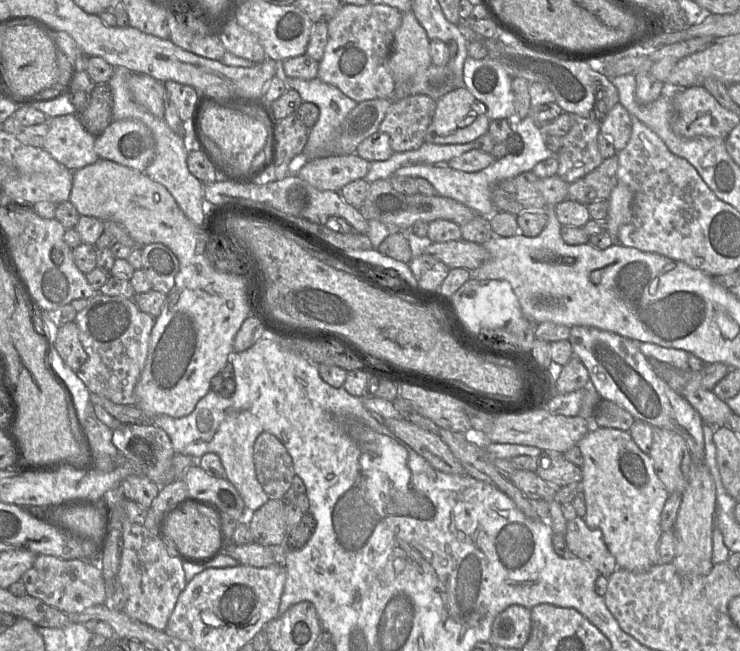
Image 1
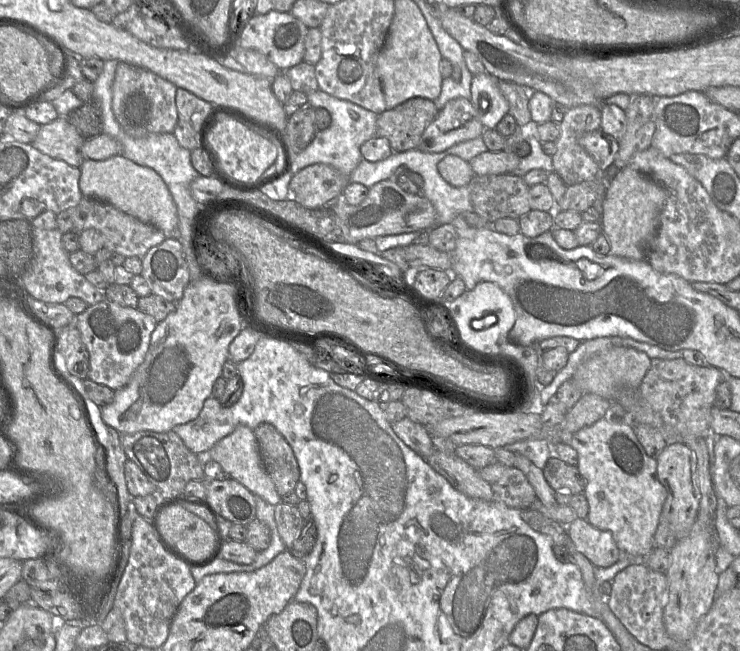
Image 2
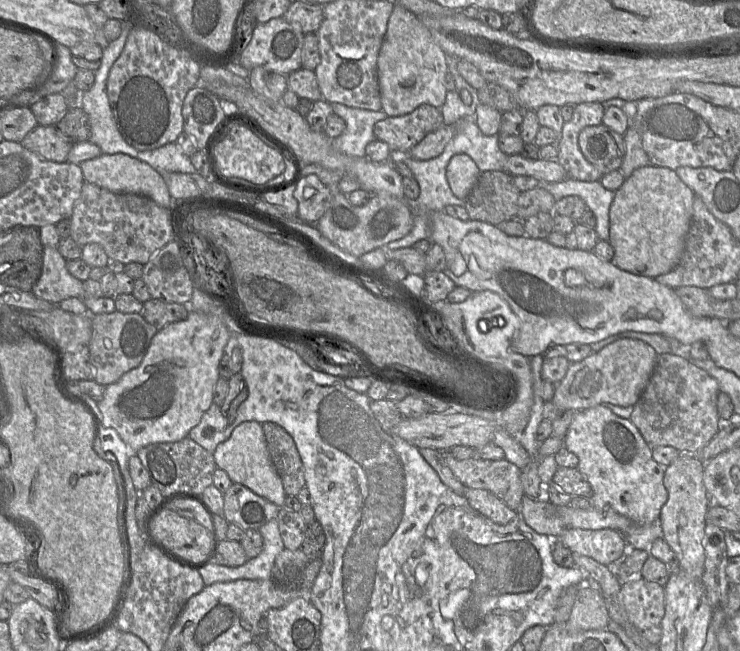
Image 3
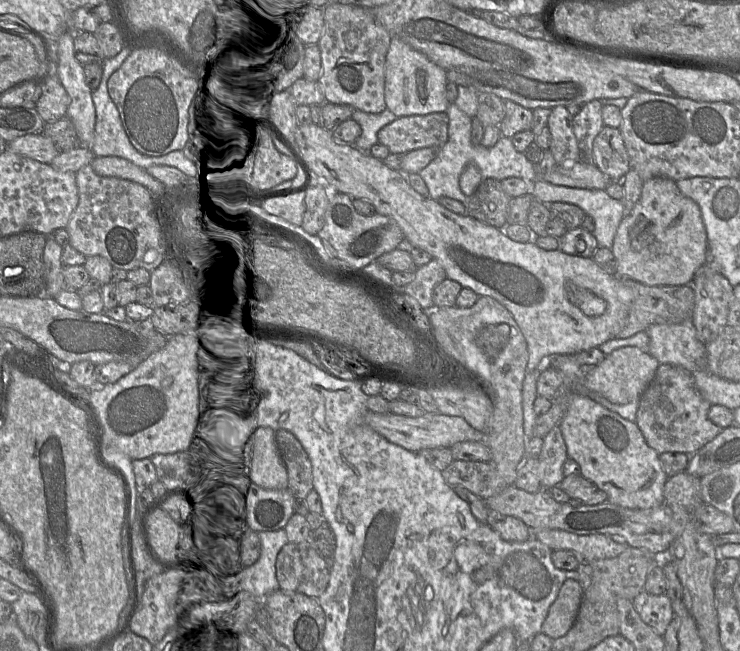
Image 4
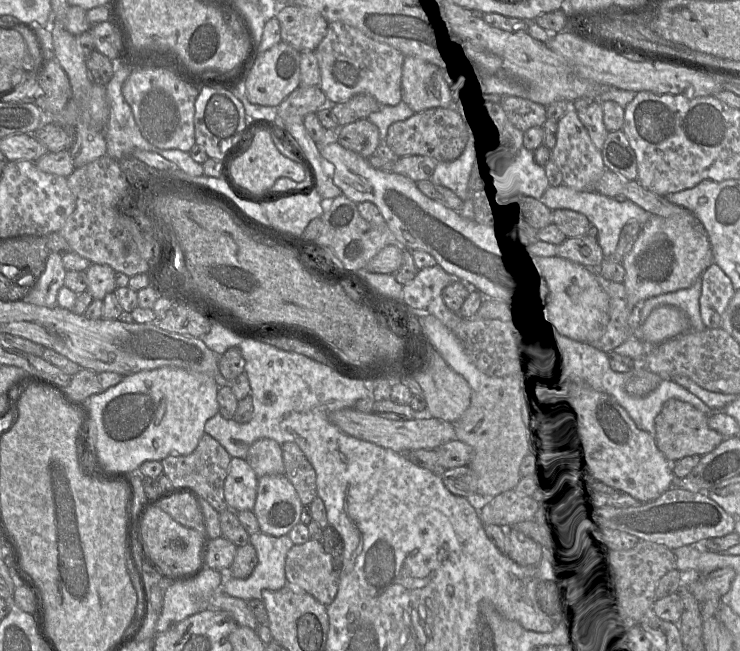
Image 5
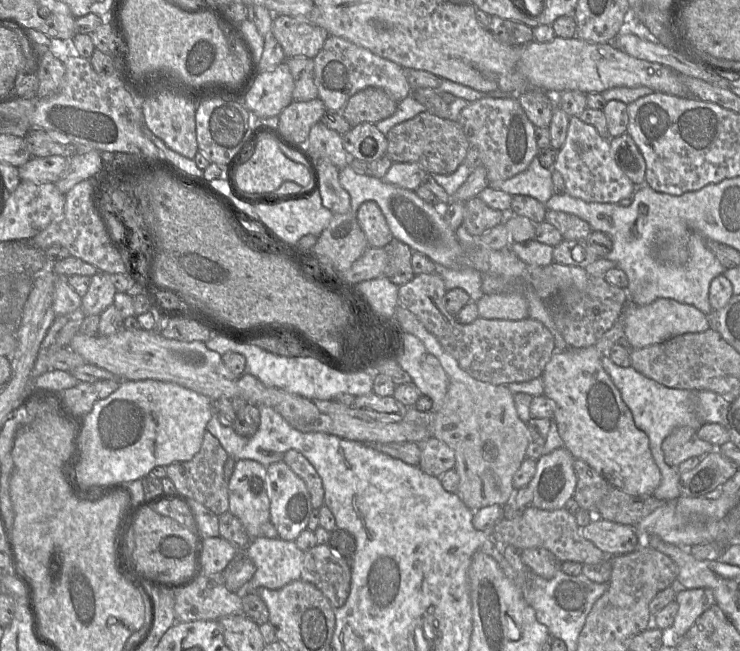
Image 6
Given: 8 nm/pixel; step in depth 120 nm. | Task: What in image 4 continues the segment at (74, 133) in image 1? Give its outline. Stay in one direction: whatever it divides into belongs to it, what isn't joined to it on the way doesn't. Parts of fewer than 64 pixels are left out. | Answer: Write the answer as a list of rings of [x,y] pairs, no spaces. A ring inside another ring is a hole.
[[[43,133],[19,136],[7,142],[7,150],[44,164],[50,164],[59,153],[54,143]]]

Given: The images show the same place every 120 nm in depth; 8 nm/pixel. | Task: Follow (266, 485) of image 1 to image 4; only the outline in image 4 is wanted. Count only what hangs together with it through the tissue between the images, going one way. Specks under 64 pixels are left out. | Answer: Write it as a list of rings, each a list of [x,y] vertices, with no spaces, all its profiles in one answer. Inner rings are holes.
[[[279,429],[275,431],[274,437],[277,451],[287,470],[287,489],[296,499],[304,500],[313,489],[309,457],[291,432]]]

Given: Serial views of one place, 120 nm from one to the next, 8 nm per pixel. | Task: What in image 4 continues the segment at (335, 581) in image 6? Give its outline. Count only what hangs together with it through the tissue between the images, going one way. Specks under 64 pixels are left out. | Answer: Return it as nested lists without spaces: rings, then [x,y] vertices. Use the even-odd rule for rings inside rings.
[[[308,540],[285,544],[277,555],[275,568],[280,590],[313,598],[325,592],[330,579],[324,558]]]

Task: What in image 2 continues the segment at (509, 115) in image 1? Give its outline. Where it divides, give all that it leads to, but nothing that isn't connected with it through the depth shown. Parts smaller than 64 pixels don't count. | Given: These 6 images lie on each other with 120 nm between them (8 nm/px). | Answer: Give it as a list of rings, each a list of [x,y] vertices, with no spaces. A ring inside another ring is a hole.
[[[487,72],[473,75],[471,81],[470,100],[484,128],[494,129],[509,112],[508,101],[501,93],[498,81]]]

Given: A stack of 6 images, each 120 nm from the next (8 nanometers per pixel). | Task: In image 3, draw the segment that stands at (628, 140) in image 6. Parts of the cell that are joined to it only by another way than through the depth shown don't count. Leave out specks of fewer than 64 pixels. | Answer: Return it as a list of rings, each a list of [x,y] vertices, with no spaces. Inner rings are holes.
[[[603,123],[583,128],[578,144],[584,157],[603,175],[620,169],[625,156],[624,136]]]

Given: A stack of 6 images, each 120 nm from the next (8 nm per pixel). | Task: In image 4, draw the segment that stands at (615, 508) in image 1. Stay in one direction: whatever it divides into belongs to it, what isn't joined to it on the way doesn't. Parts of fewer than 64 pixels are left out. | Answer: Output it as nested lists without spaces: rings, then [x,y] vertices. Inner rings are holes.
[[[578,393],[568,395],[568,406],[560,426],[568,457],[581,468],[580,475],[607,494],[608,502],[629,509],[651,509],[665,503],[664,486],[668,479],[659,455],[651,448],[635,422],[622,418],[596,401]]]

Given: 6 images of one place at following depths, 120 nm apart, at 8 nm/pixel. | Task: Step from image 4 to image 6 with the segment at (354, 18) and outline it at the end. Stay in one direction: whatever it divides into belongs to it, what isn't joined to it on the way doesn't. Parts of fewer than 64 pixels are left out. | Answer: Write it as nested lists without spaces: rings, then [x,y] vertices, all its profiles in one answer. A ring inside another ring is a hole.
[[[330,35],[313,60],[318,97],[327,110],[342,114],[349,98],[367,87],[381,88],[397,102],[401,102],[412,93],[412,87],[400,65],[344,38]]]

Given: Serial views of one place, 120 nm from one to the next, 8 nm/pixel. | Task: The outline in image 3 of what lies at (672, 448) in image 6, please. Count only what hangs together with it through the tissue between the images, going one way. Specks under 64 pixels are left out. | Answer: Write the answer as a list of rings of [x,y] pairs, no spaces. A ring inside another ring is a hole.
[[[660,354],[630,421],[650,447],[671,446],[681,454],[697,454],[719,431],[722,422],[716,409],[719,385],[715,378],[689,360]]]

